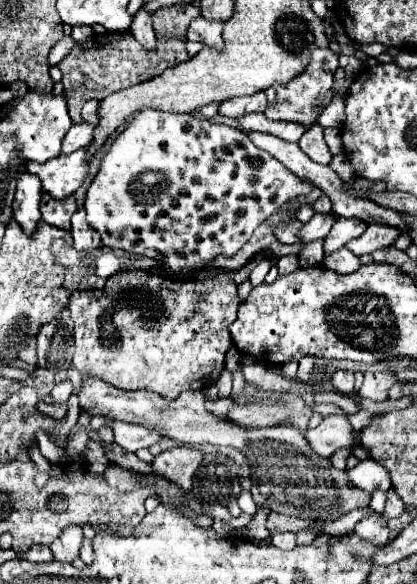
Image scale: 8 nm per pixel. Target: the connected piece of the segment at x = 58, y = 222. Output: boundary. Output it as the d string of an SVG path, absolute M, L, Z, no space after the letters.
M44 193L40 201L40 211L46 223L60 229L70 229L70 217L76 211L76 199L70 195L62 201L54 201L54 197L46 197Z

